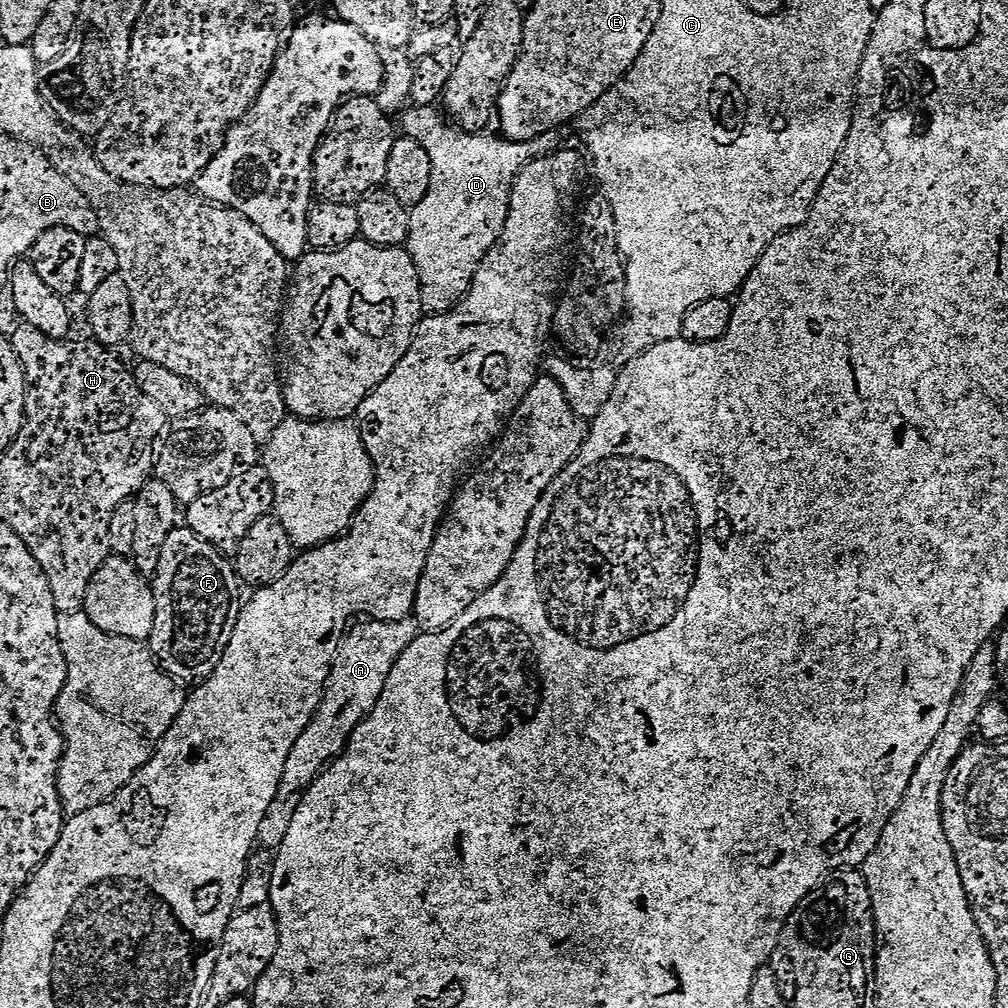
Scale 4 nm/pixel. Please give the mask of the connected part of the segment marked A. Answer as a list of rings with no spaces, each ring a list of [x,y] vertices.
[[[368,622],[365,625],[365,628],[360,628],[357,632],[349,631],[346,639],[339,645],[336,659],[332,661],[332,674],[324,693],[324,701],[320,704],[310,732],[312,741],[299,745],[300,764],[293,763],[284,773],[278,786],[278,794],[266,818],[262,818],[262,826],[258,830],[258,844],[261,849],[264,847],[276,850],[285,843],[292,826],[292,815],[296,812],[298,797],[320,775],[329,757],[341,751],[352,731],[374,710],[388,681],[388,675],[394,670],[406,647],[405,641],[396,640],[397,625],[383,622]]]

